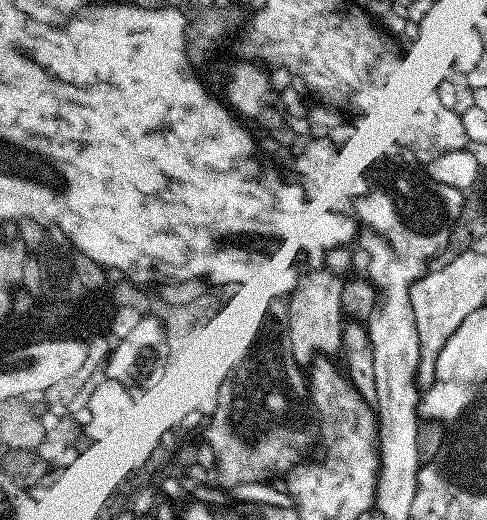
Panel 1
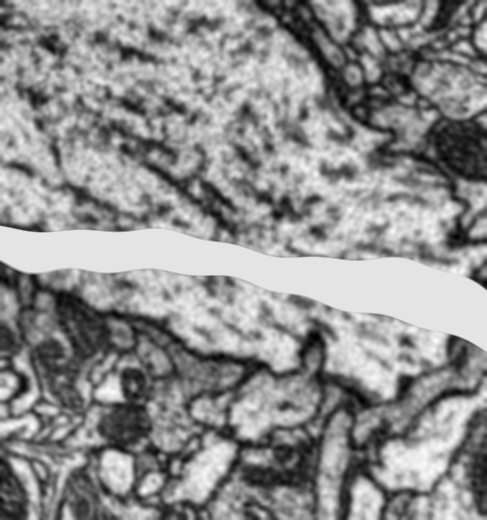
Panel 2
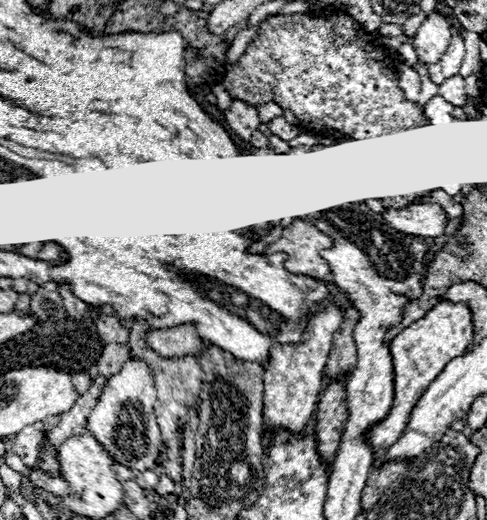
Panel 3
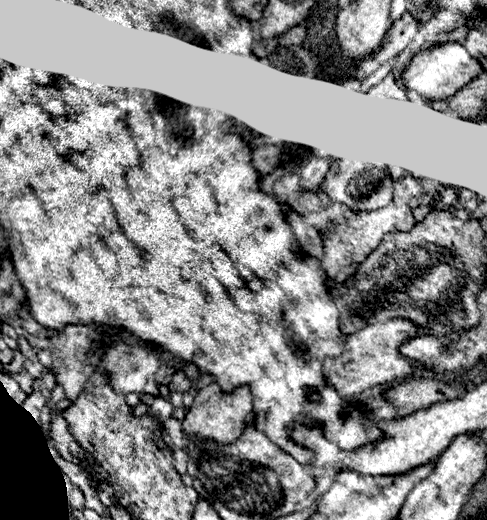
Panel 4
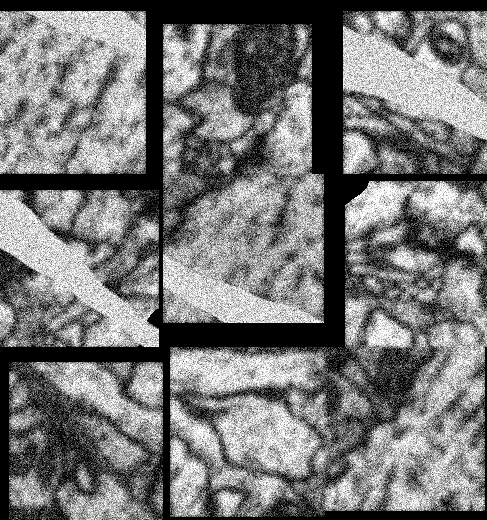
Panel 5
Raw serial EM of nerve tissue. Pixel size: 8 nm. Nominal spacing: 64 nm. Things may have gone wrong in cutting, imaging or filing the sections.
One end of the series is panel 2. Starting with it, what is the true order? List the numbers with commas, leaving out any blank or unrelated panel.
2, 5, 4, 1, 3

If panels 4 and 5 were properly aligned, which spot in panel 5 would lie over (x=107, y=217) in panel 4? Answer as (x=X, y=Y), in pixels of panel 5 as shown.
(x=38, y=140)

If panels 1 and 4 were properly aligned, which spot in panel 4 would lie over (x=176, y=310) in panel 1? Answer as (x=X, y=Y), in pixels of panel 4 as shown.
(x=323, y=237)

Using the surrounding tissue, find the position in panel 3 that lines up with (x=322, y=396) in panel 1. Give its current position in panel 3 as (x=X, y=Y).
(x=277, y=468)

